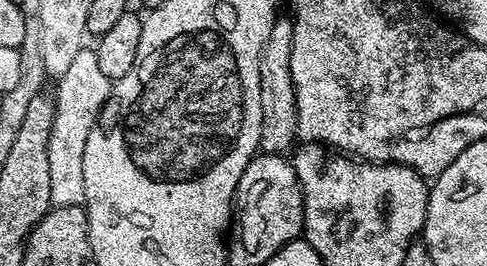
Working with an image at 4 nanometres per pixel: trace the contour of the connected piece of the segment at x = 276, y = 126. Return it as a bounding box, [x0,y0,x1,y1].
[259,16,297,155]

